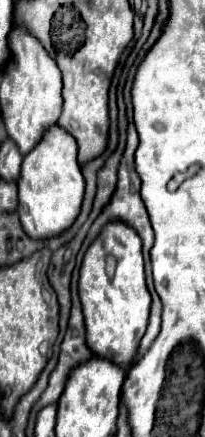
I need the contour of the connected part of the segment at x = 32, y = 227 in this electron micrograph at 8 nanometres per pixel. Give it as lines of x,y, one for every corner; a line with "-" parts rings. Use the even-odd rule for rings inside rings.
59,124
49,126
37,146
23,156
19,188
19,218
31,238
43,240
69,228
77,218
83,202
85,180
77,162
77,142

